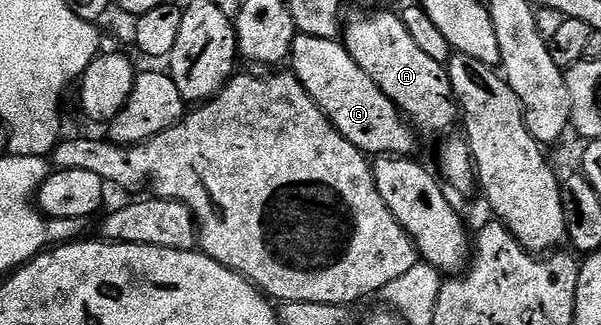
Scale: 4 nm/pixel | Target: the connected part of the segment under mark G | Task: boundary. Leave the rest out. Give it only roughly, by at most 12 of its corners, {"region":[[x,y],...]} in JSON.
{"region":[[299,33],[290,68],[365,155],[410,154],[413,130],[342,40]]}

